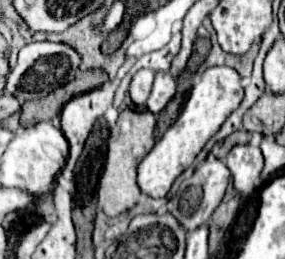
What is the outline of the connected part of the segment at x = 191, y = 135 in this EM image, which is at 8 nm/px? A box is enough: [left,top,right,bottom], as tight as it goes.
[138,65,244,197]

